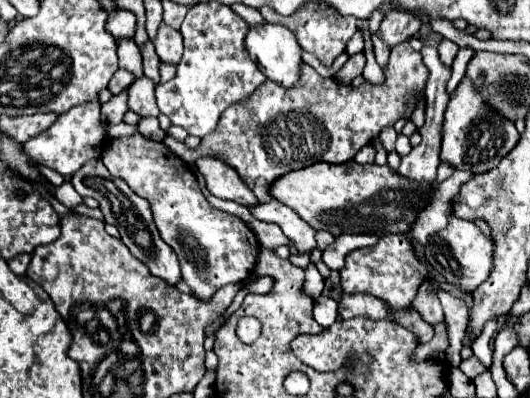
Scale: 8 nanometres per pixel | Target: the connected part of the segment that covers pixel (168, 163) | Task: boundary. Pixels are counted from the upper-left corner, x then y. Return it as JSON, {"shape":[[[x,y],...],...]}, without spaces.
{"shape":[[[134,134],[134,138],[118,138],[118,140],[110,142],[110,146],[104,148],[102,162],[112,176],[118,176],[118,178],[126,180],[128,186],[138,196],[142,196],[150,202],[154,222],[156,222],[164,242],[170,244],[176,250],[180,270],[182,270],[182,278],[192,288],[192,294],[198,300],[210,302],[218,288],[222,288],[226,284],[244,282],[254,272],[256,258],[260,254],[260,242],[258,242],[256,234],[248,228],[248,224],[242,218],[238,218],[234,214],[228,214],[228,212],[222,212],[222,210],[216,210],[214,206],[210,206],[208,200],[204,198],[204,194],[200,192],[198,182],[192,176],[186,162],[182,162],[178,156],[174,156],[172,150],[166,148],[162,142],[148,140],[142,134]]]}

